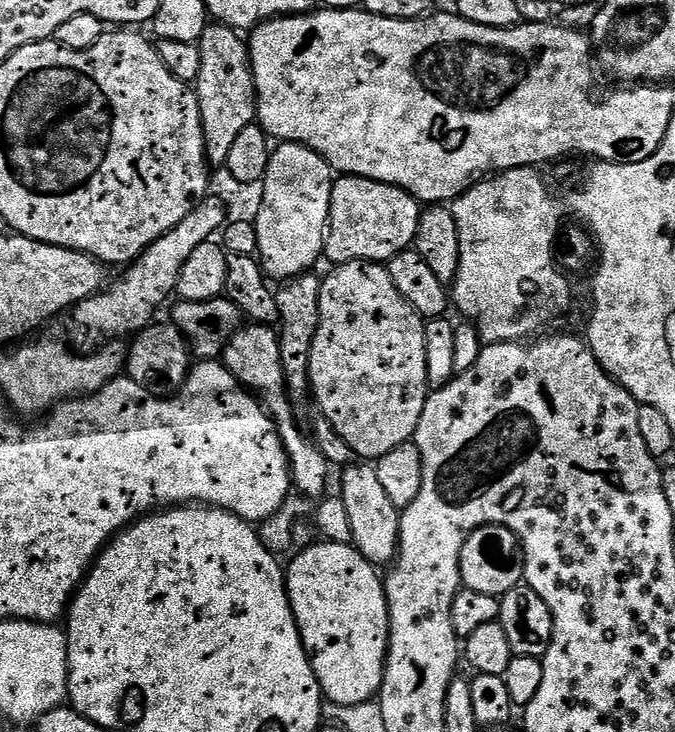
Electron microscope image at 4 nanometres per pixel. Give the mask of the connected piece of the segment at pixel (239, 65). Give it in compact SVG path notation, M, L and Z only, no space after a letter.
M209 23L198 43L202 54L202 70L198 70L194 91L202 110L208 163L212 166L224 166L228 163L230 150L238 139L238 133L246 130L246 126L257 123L256 82L252 73L252 59L248 57L247 39L228 24Z

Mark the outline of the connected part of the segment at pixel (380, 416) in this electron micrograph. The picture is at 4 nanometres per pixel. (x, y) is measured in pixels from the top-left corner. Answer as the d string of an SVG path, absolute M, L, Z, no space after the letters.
M351 260L349 264L342 264L331 269L333 272L323 277L320 285L320 325L318 334L314 338L314 350L310 354L310 385L311 395L320 403L319 411L330 422L334 422L334 430L350 442L350 446L356 451L357 457L368 462L375 462L381 456L390 454L394 446L402 446L409 443L415 437L416 427L422 418L422 410L426 406L430 392L428 375L426 374L426 334L424 333L425 317L420 316L402 294L398 294L398 286L394 286L394 278L390 278L387 267L383 263L371 260Z

